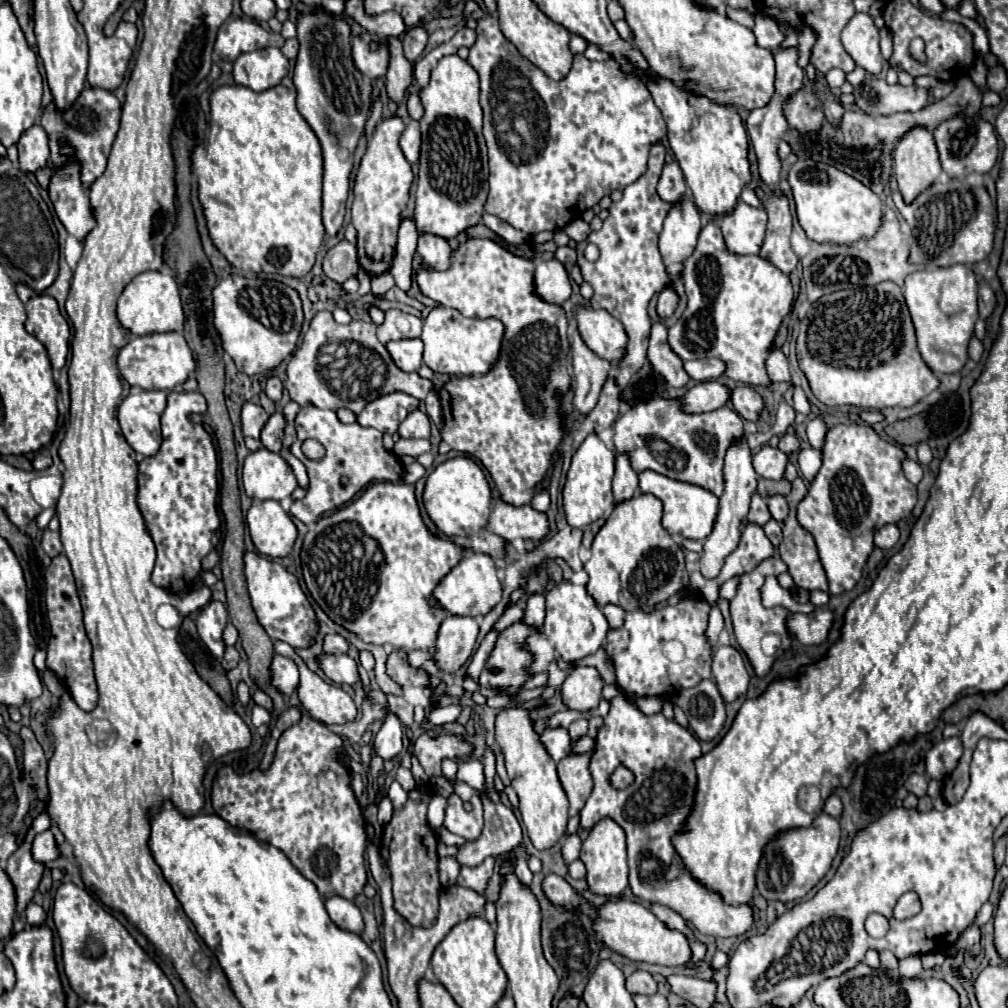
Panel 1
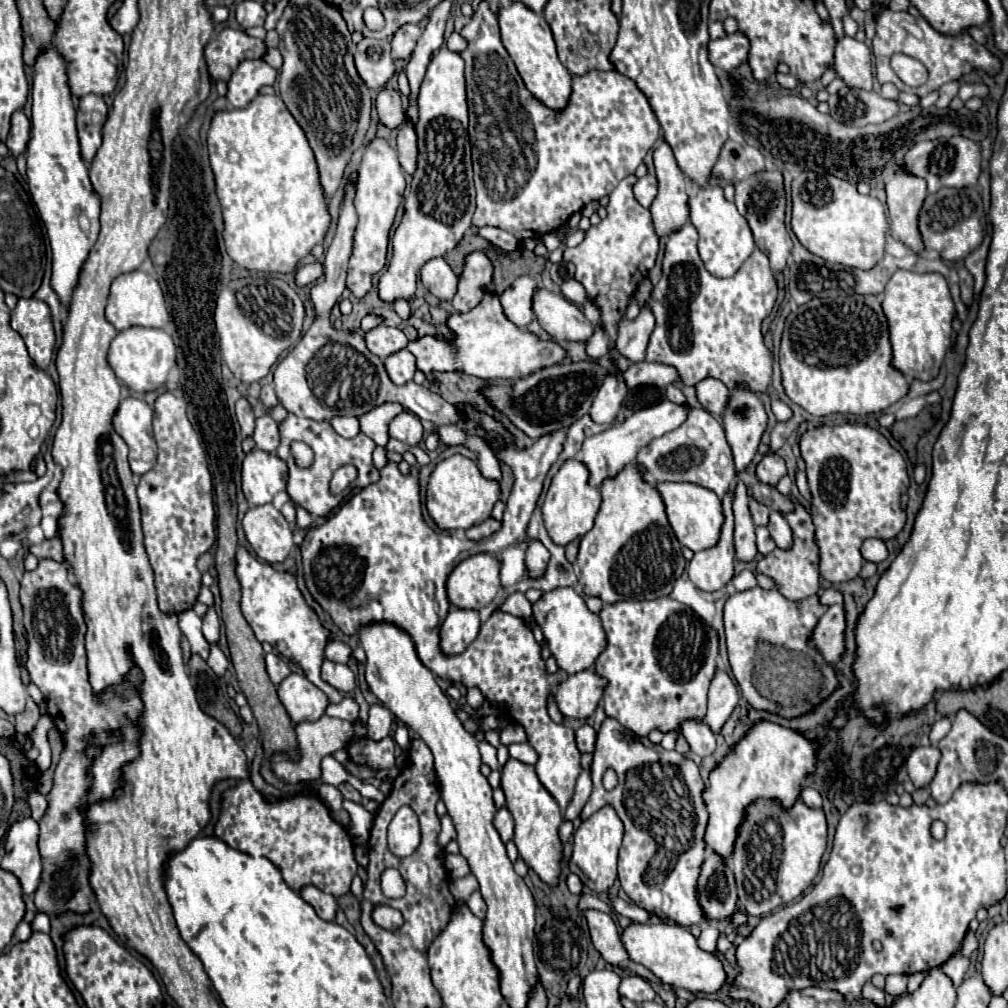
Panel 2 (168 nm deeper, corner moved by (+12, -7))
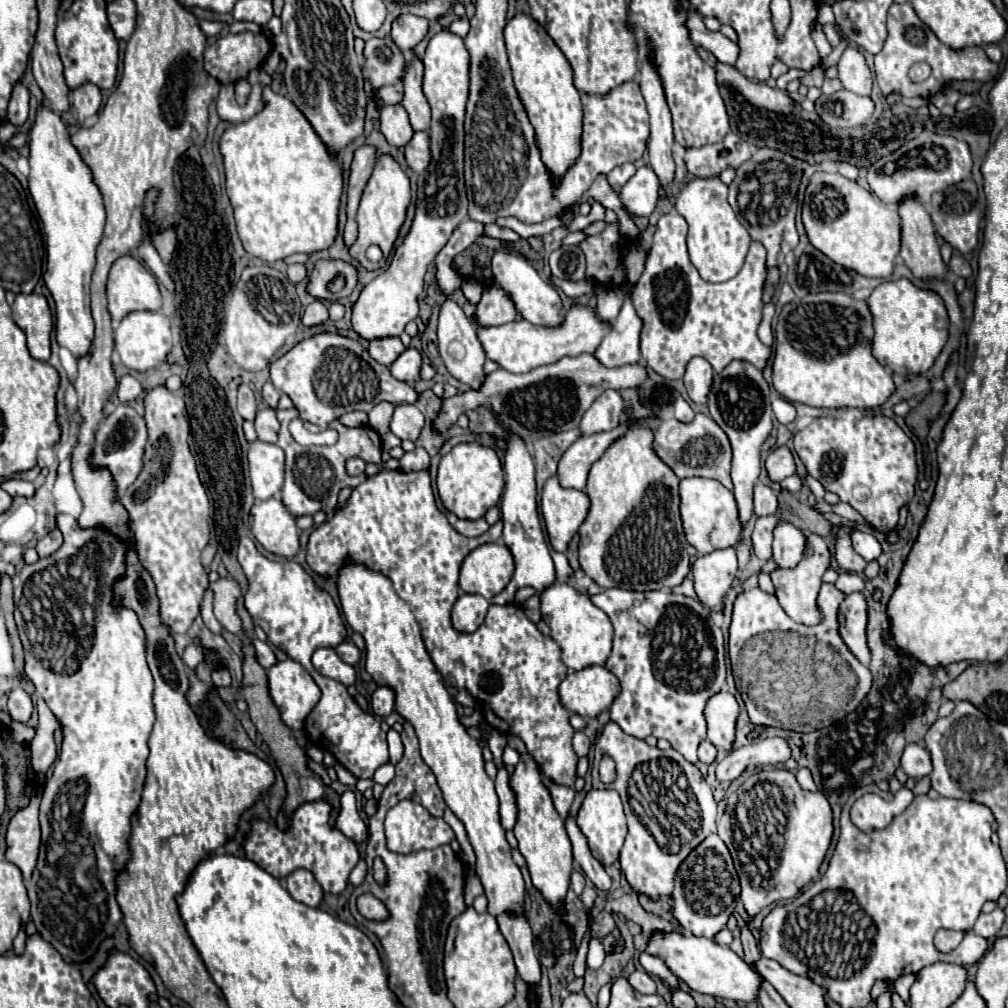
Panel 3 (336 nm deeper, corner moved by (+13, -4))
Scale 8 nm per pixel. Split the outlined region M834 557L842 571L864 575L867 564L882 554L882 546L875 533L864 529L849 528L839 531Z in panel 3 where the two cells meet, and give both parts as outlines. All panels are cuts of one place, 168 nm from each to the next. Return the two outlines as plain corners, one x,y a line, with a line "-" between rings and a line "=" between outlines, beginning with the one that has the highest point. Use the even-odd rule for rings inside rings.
849,528
849,539
853,550
865,560
871,562
877,560
882,554
882,546
879,540
875,537
875,533
871,531
864,531
864,529
=
845,529
845,532
839,531
836,536
838,537
835,544
834,557
838,562
842,571
854,572
859,575
864,575
864,570
867,567
868,562
865,562
851,545
851,539
849,539
849,530

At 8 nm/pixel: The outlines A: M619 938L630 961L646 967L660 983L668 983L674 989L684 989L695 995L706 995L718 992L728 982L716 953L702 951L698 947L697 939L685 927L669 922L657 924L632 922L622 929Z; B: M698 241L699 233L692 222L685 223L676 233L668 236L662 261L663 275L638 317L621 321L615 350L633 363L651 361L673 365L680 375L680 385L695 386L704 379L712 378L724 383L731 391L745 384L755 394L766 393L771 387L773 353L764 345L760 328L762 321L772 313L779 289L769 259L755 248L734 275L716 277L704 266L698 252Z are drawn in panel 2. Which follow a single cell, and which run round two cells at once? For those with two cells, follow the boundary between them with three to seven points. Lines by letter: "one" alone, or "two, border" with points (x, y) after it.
A: one
B: two, border (646, 306), (653, 314), (655, 326), (649, 335), (644, 355), (645, 360)

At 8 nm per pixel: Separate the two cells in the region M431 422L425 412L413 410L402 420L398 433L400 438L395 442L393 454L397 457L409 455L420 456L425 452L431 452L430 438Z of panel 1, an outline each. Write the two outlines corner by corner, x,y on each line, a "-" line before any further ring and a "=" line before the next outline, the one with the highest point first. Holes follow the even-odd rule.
413,410
402,420
398,429
404,439
429,439
431,422
425,412
=
400,437
399,440
395,442
393,454
397,457
404,454
417,457
425,452
431,452
430,445
431,442
429,439
404,439

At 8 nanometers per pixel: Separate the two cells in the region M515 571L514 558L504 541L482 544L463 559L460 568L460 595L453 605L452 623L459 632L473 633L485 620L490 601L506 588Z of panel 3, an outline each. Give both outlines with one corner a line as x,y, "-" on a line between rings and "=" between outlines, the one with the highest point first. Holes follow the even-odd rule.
504,541
482,544
463,559
460,591
479,594
491,601
506,588
514,571
514,558
=
461,592
452,609
453,627
459,632
473,633
485,620
490,600
479,594

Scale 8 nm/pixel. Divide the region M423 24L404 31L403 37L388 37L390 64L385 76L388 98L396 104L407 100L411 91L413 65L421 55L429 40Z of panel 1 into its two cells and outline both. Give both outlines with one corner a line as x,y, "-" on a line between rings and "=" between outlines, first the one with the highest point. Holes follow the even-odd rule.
423,24
409,28
404,31
401,42
403,44
404,57
410,62
415,63
421,55
425,54
424,48
429,40
429,34
426,32
=
388,37
390,64
385,76
385,88
388,98
396,104
407,100
411,91
413,65
403,53
401,37

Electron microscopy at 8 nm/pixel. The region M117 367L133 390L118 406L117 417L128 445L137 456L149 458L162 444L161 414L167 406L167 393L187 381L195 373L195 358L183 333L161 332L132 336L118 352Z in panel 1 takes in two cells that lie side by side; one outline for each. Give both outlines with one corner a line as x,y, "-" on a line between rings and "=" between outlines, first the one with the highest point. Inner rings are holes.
161,332
132,336
118,352
117,367
130,387
144,390
172,391
180,388
195,373
195,358
183,333
=
134,388
118,406
121,430
140,458
149,458
160,450
163,441
161,414
167,406
167,393

